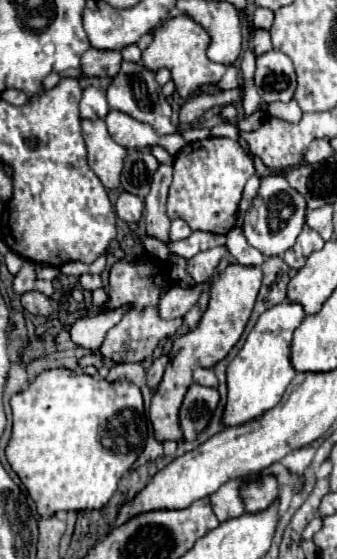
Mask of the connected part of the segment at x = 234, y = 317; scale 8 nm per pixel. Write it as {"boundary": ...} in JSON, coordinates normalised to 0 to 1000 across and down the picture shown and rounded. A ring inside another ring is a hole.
{"boundary":[[[706,469],[677,472],[659,487],[635,494],[629,512],[623,512],[617,555],[605,558],[582,590],[564,590],[546,601],[528,601],[516,608],[516,619],[504,626],[504,655],[493,658],[487,676],[451,708],[445,755],[451,755],[457,780],[469,791],[493,791],[493,787],[540,791],[546,787],[528,737],[534,737],[534,723],[558,694],[570,691],[570,665],[582,658],[635,658],[712,608],[724,583],[742,569],[742,558],[754,551],[772,508],[777,508],[777,483],[766,476],[718,476]]]}

